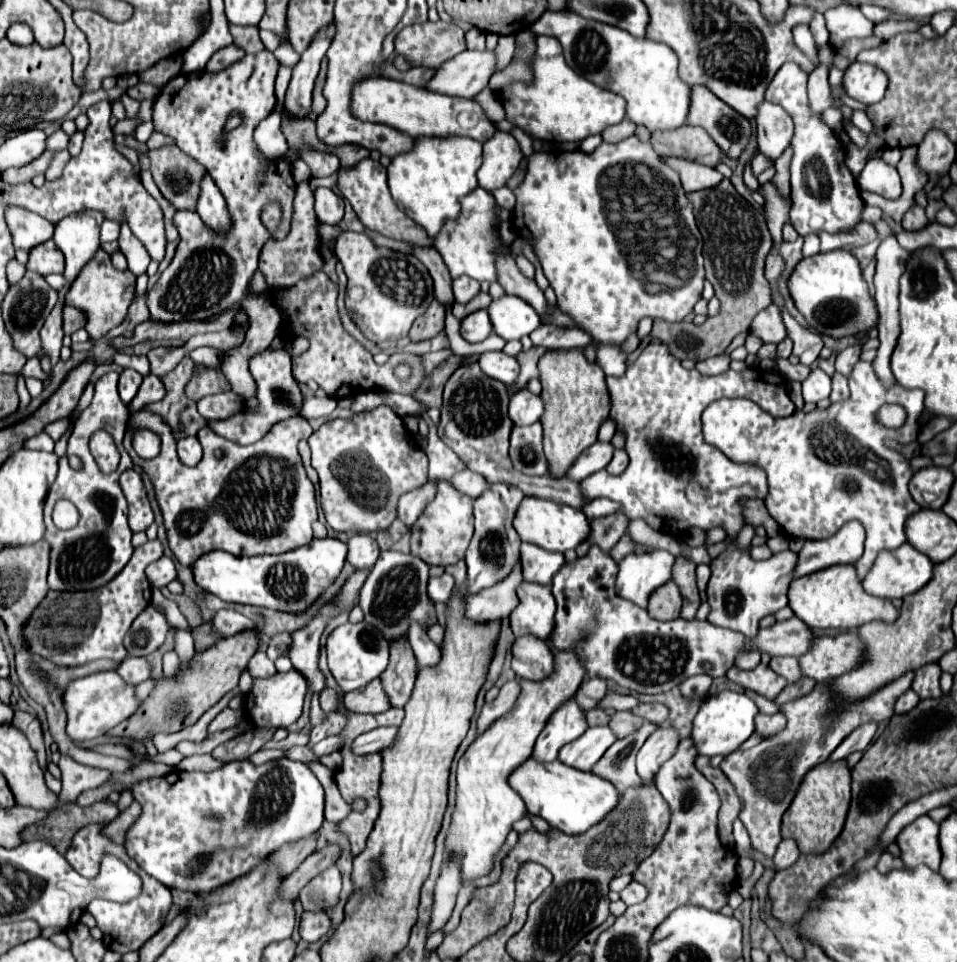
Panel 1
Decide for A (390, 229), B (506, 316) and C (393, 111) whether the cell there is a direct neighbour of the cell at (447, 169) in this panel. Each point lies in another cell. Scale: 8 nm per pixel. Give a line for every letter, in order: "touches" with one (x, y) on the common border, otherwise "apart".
A: touches (402, 209)
B: apart
C: touches (451, 136)

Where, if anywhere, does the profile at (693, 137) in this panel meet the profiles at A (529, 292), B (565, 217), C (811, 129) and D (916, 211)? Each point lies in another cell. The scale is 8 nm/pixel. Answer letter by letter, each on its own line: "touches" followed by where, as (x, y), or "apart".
A: apart
B: touches (654, 149)
C: apart
D: apart

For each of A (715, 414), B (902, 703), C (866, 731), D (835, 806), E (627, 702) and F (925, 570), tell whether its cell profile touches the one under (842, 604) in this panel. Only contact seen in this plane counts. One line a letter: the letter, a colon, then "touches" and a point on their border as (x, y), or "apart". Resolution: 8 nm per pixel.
A: touches (856, 573)
B: apart
C: apart
D: apart
E: apart
F: touches (873, 595)

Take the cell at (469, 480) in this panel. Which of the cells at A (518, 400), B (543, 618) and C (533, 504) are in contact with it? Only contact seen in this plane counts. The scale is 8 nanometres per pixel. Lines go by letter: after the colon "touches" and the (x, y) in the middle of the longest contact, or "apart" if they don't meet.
A: apart
B: apart
C: apart

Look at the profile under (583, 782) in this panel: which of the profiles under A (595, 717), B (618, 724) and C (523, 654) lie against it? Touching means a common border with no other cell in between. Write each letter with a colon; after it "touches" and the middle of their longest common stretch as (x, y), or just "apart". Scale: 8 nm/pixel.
A: apart
B: apart
C: apart

